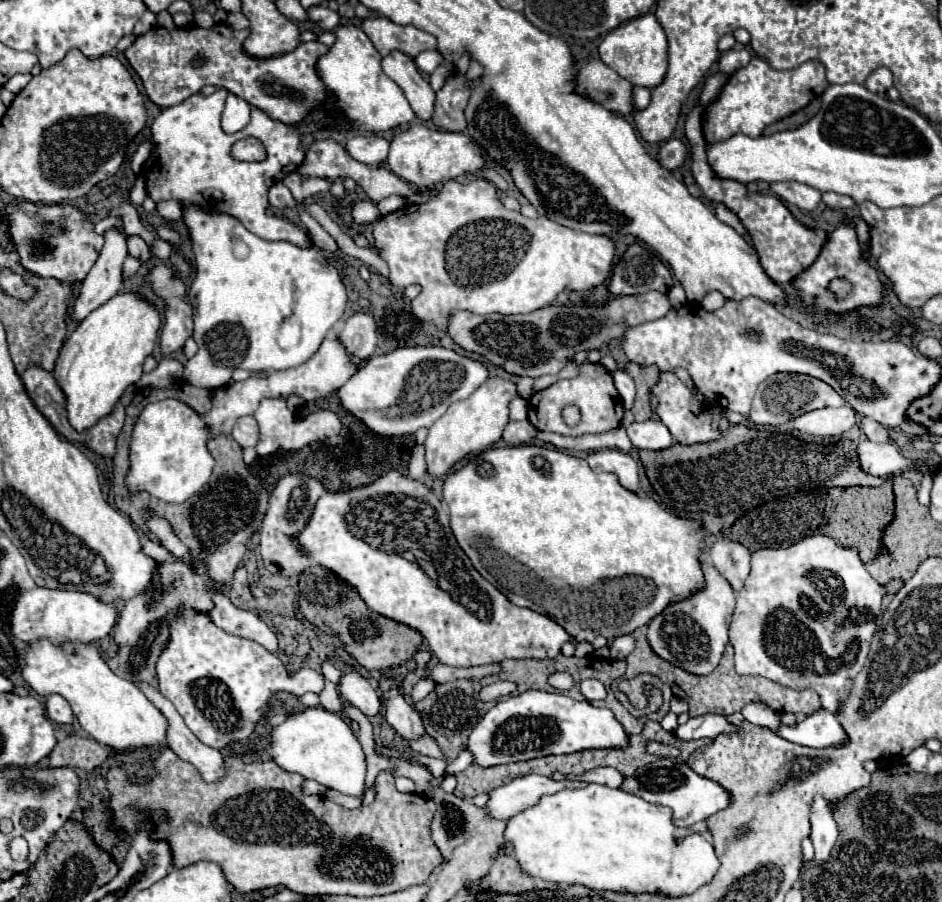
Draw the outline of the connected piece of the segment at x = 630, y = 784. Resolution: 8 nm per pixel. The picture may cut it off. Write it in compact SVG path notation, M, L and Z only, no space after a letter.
M660 758L646 768L642 766L640 770L636 770L636 774L632 778L624 778L622 790L640 796L646 802L668 806L674 812L674 822L678 828L686 828L696 822L702 822L708 816L728 808L732 802L732 796L724 786L720 786L718 782L714 782L710 778L696 774L686 762L672 764L670 758Z

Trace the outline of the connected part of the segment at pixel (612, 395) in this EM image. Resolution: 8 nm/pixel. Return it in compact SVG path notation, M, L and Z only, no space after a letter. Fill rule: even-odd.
M582 362L580 364L580 376L578 378L558 380L550 388L534 392L532 398L528 400L528 406L530 406L530 422L538 430L556 432L556 434L564 434L564 436L580 436L580 434L596 434L596 432L614 430L614 428L620 426L622 412L624 412L618 390L616 390L614 380L612 380L612 374L602 364L592 364L592 362ZM566 404L580 406L582 420L580 420L578 426L566 426L564 424L564 420L560 416L560 410Z

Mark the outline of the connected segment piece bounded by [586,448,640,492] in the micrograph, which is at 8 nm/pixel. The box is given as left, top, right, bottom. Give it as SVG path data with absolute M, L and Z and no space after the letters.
M596 450L586 456L586 462L594 472L614 472L620 480L620 484L628 490L640 490L638 486L638 468L630 454L624 454L620 450Z

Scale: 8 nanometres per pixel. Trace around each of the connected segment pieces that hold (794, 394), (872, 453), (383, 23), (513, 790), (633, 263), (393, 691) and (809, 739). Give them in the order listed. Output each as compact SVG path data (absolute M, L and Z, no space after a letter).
M774 374L758 386L752 402L752 410L750 410L750 420L762 426L780 426L810 410L826 408L826 406L842 406L842 404L844 404L844 398L832 386L828 386L818 378L806 376L806 374Z
M858 440L858 456L862 470L872 476L898 476L900 470L908 470L910 466L914 472L922 472L922 462L904 458L894 442L874 444L870 440Z
M382 16L366 18L362 22L362 30L368 34L382 56L392 50L400 50L416 58L424 50L436 50L436 38L432 34L416 26L398 26Z
M528 774L524 778L516 778L496 790L490 792L490 800L486 804L492 818L508 820L518 812L524 812L540 802L546 794L556 794L564 788L586 788L584 780L552 780L548 776Z
M634 242L612 270L608 290L612 296L644 294L648 290L668 292L672 286L672 272L648 248Z
M382 674L378 686L382 690L382 698L386 700L386 716L384 718L388 720L388 724L404 740L414 740L414 738L422 736L424 734L422 718L414 710L414 706L410 706L406 702L406 698L400 690L400 682L390 674Z
M818 708L816 712L808 714L806 718L800 718L794 726L782 724L776 730L778 736L812 748L826 748L826 746L844 746L846 734L840 722L836 720L836 714Z

